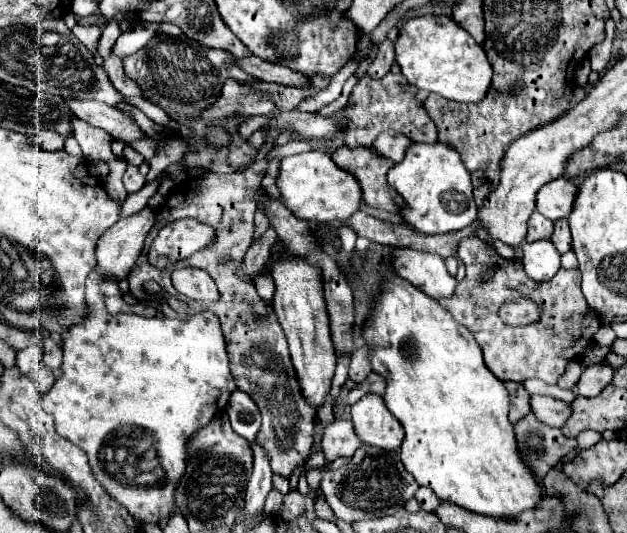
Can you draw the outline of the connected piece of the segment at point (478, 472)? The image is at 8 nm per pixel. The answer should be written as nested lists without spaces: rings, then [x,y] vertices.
[[[395,273],[384,274],[385,283],[373,301],[371,315],[361,327],[361,337],[369,345],[371,371],[385,379],[383,401],[405,429],[401,461],[419,485],[435,491],[441,501],[455,503],[469,511],[491,517],[513,517],[531,509],[541,499],[539,483],[515,451],[515,431],[507,419],[509,393],[483,363],[483,355],[471,333],[453,319],[429,295],[419,293],[411,283]]]

